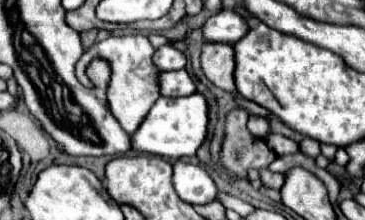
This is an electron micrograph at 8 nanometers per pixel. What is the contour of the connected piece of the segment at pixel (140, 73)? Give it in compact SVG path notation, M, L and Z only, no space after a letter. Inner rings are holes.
M143 34L109 36L107 40L93 44L77 62L77 78L87 88L93 88L91 80L85 74L89 62L93 60L93 56L99 56L99 58L109 62L111 78L109 78L109 84L107 84L107 102L109 102L111 114L117 118L121 128L125 128L125 132L129 132L129 134L137 132L137 128L141 126L141 120L145 120L145 116L149 114L149 108L159 98L157 74L161 74L161 70L153 64L153 52L155 50L153 50L151 42Z

